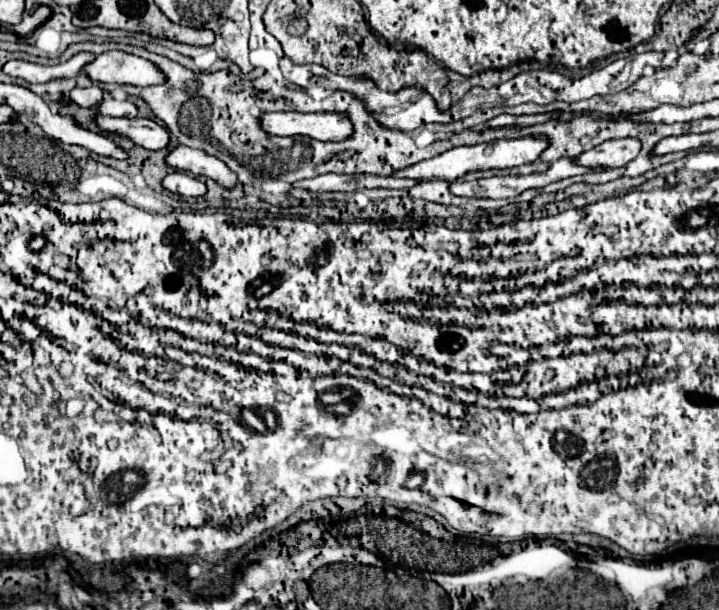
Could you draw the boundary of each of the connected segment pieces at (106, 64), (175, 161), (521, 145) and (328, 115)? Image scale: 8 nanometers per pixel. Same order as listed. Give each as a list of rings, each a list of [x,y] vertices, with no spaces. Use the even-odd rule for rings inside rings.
[[[124,51],[102,53],[96,61],[86,65],[82,73],[102,83],[130,83],[138,87],[166,83],[166,75],[154,63]]]
[[[176,147],[168,153],[166,157],[168,165],[182,169],[182,171],[190,171],[194,175],[200,177],[208,177],[214,179],[218,185],[222,187],[234,187],[238,183],[238,175],[218,157],[208,155],[202,149],[194,149],[194,147]]]
[[[526,135],[526,137],[520,137],[520,139],[500,139],[500,141],[490,141],[490,143],[452,147],[442,155],[436,155],[432,159],[426,159],[426,161],[420,161],[416,165],[410,165],[406,169],[396,171],[394,177],[410,177],[410,179],[422,179],[422,181],[432,181],[432,179],[456,181],[456,179],[464,177],[468,171],[506,169],[506,167],[518,167],[518,165],[524,165],[524,163],[532,163],[540,157],[540,153],[548,145],[550,145],[550,141],[544,135]]]
[[[320,111],[320,113],[266,113],[262,129],[270,135],[308,135],[318,141],[346,141],[354,133],[354,125],[346,113]]]

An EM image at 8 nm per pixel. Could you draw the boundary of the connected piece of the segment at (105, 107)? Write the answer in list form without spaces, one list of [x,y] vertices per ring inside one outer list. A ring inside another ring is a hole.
[[[106,99],[100,105],[100,115],[108,115],[108,117],[136,117],[138,115],[138,107],[130,101],[116,101],[116,99]]]

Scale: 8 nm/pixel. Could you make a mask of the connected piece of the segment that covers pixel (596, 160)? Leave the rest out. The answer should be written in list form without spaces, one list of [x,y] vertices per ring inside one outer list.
[[[624,137],[624,139],[612,139],[604,141],[602,145],[582,153],[576,157],[576,163],[584,167],[622,167],[636,159],[636,155],[642,149],[642,141],[636,137]]]

